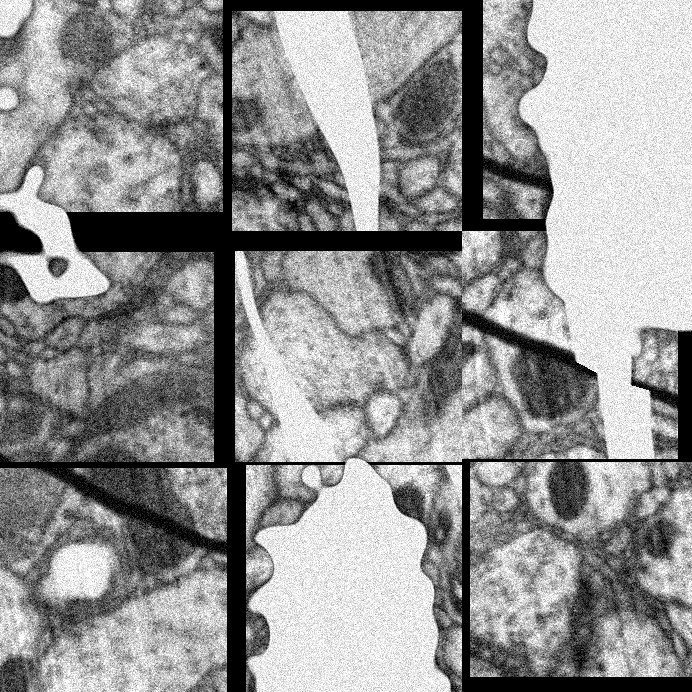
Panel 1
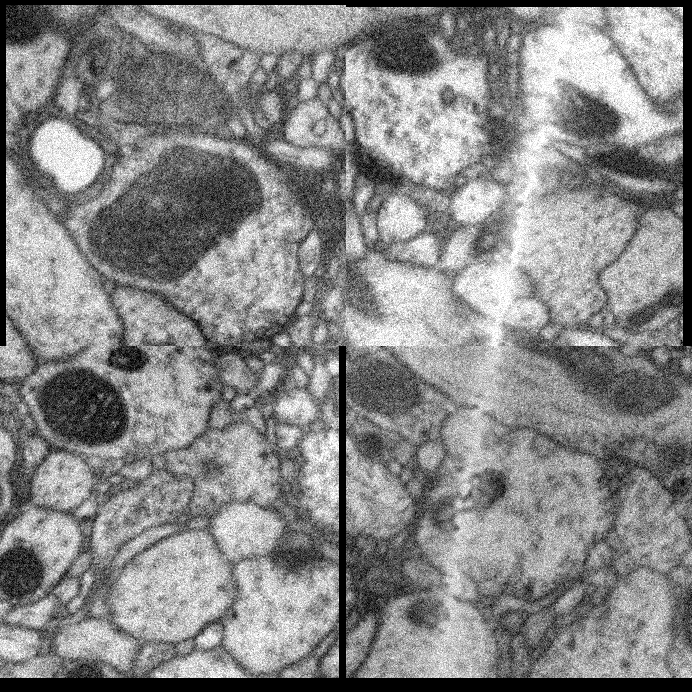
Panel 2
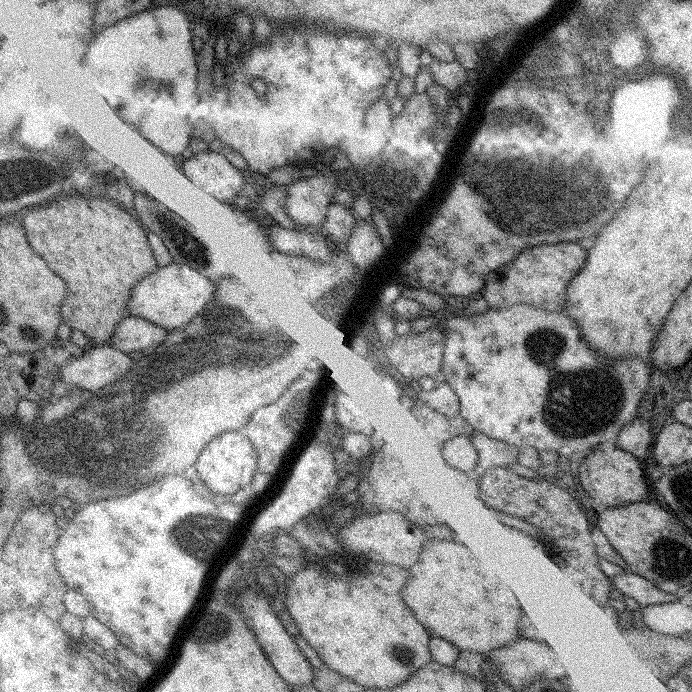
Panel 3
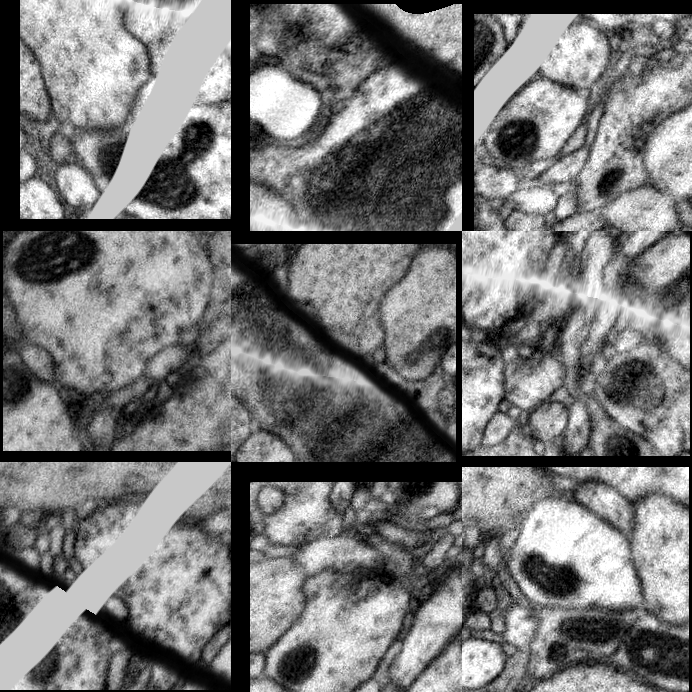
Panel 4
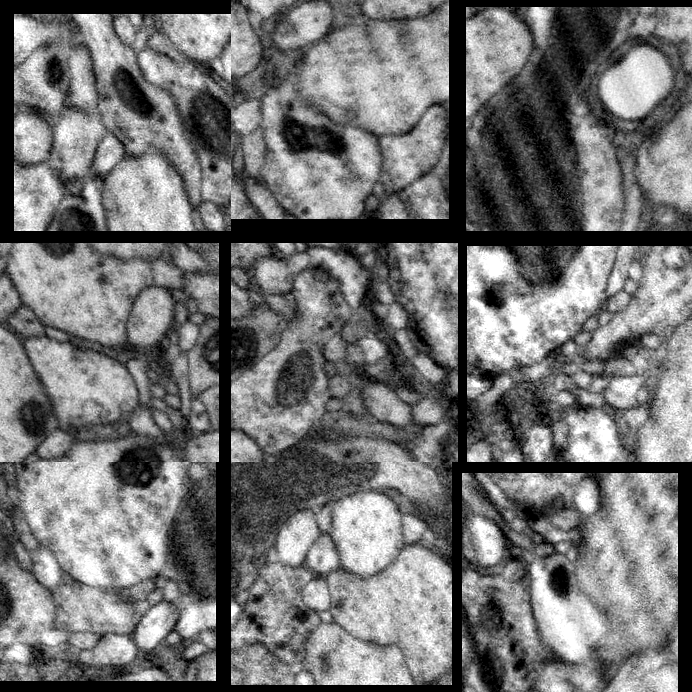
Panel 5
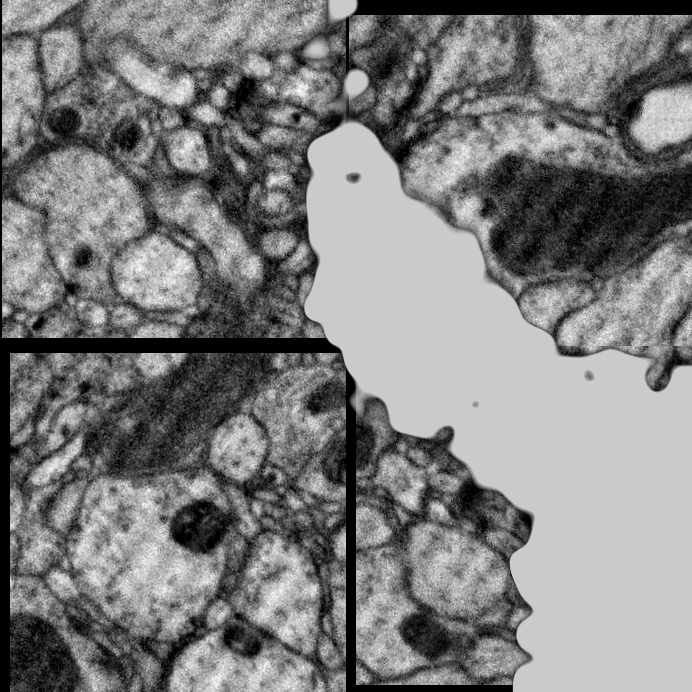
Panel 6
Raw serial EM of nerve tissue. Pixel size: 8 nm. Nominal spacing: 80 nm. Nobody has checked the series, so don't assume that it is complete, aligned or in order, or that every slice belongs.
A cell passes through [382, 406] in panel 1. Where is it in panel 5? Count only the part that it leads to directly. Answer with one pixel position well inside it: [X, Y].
[321, 558]

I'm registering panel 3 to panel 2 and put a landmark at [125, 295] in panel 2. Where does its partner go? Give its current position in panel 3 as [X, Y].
[570, 252]

